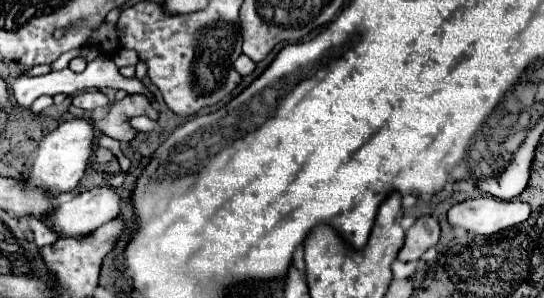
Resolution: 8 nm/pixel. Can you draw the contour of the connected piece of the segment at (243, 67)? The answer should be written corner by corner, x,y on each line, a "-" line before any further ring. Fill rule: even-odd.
241,54
234,62
234,69
240,73
240,75
248,75
254,71
254,61
248,56

